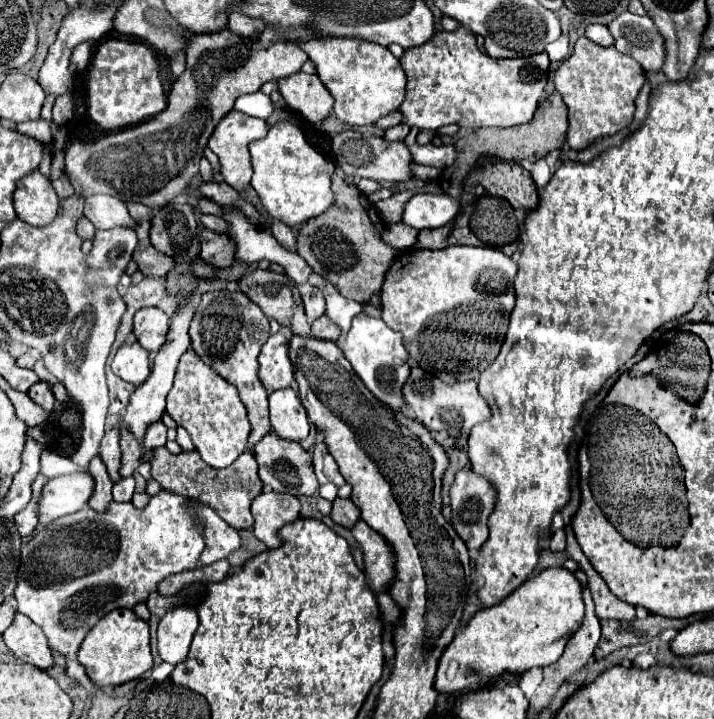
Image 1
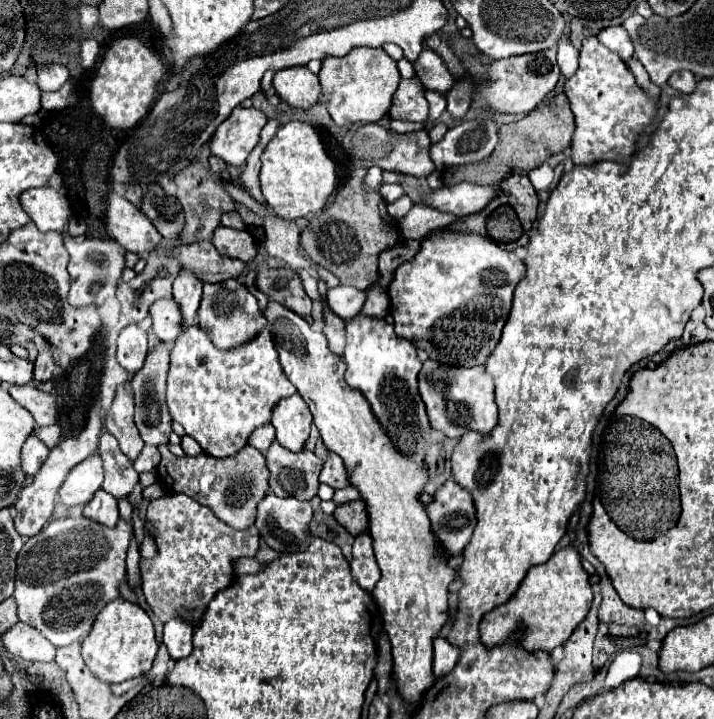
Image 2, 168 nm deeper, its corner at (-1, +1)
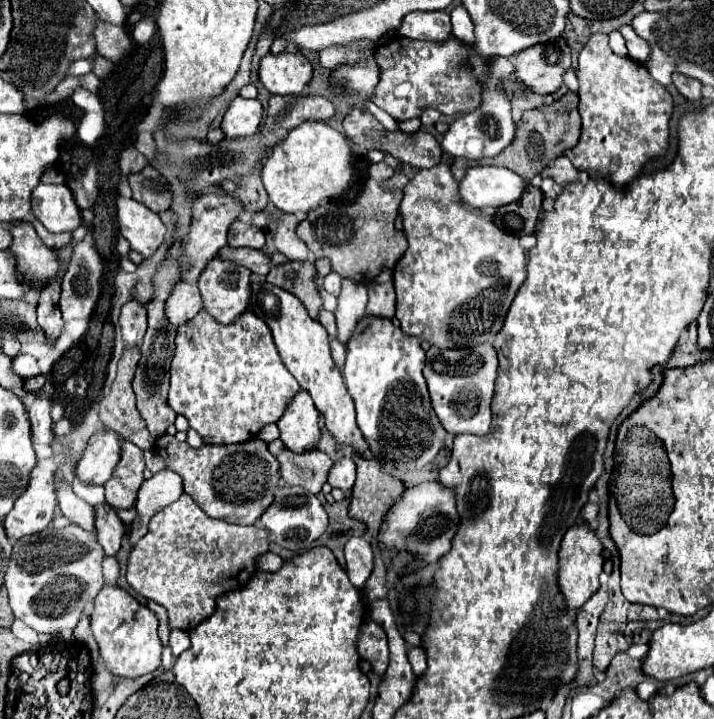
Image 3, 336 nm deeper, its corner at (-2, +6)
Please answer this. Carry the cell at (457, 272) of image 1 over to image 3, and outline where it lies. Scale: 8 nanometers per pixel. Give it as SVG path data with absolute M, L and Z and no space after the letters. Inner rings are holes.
M445 162L419 170L415 178L409 180L399 212L403 214L405 236L409 242L407 252L393 268L393 284L397 294L395 316L401 324L401 330L441 350L473 348L477 344L491 342L499 334L515 292L525 280L527 256L519 246L519 238L503 232L491 220L485 220L477 212L463 206L459 198L459 184L453 180L449 164Z

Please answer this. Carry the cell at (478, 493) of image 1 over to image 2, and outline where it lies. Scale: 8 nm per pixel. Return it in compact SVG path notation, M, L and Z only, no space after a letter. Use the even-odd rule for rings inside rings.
M448 479L438 487L432 503L426 505L426 513L434 537L446 547L446 553L452 557L462 555L476 527L476 511L470 493Z

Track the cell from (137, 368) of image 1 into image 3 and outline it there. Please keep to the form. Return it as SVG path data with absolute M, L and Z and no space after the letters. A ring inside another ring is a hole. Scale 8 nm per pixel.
M127 302L121 308L119 324L121 324L125 346L135 348L143 342L147 330L147 310L139 302Z

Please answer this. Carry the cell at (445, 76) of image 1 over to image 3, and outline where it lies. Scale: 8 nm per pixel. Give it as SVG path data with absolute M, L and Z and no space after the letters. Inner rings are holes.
M563 38L537 44L515 54L517 78L535 94L553 94L561 84L561 74L571 66L571 52Z

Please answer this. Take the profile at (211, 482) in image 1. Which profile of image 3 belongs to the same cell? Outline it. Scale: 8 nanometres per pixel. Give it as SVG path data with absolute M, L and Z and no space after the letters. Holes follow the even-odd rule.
M165 434L157 438L155 448L163 456L167 468L183 478L185 492L209 516L233 524L255 524L273 502L273 492L279 486L279 464L259 438L229 446L203 444L195 450L187 442L177 442L175 436Z

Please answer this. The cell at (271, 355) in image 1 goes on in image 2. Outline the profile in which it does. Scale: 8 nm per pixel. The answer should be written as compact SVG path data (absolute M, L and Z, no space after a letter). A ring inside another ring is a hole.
M198 325L190 327L190 331L184 331L172 345L168 393L166 393L170 415L176 423L180 423L186 429L186 435L196 439L204 449L204 453L212 457L230 457L236 451L240 451L248 443L248 435L256 427L270 423L272 409L278 405L278 401L294 393L296 387L282 373L274 337L266 327L250 343L244 343L242 347L234 347L232 351L222 351L214 347L206 331L202 331Z

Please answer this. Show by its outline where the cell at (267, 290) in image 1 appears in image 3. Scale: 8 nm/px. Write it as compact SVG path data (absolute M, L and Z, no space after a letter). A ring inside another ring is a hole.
M285 262L273 266L267 274L267 282L297 296L305 304L311 318L317 318L321 310L321 298L315 286L315 278L317 272L311 262Z

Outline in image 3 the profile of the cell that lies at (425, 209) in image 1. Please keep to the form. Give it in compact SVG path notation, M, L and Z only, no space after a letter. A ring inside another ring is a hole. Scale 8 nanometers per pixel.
M475 166L459 182L459 196L471 208L505 206L521 198L529 182L507 168Z

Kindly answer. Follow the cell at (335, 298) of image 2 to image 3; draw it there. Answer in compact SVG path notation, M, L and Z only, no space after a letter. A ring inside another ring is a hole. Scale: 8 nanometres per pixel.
M335 272L327 274L327 276L323 278L323 286L325 286L325 290L327 290L327 292L331 292L331 294L339 296L339 292L341 292L341 276L339 276L339 274L335 274Z

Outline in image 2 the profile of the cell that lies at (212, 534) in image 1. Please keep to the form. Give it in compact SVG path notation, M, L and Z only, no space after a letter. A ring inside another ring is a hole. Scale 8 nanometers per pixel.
M164 495L150 501L146 519L154 529L156 541L156 557L140 557L146 603L162 623L182 617L186 623L196 627L214 595L234 581L234 561L256 555L260 535L248 529L236 531L228 527L208 507L188 495Z

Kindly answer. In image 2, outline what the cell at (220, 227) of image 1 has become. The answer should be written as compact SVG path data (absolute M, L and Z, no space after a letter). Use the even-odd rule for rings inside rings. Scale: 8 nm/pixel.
M236 211L224 213L224 215L221 217L221 225L225 227L232 227L238 230L246 228L246 224Z

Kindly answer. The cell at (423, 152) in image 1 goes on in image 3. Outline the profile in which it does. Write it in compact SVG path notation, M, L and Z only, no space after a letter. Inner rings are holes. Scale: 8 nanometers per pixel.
M493 56L489 60L489 66L491 66L491 74L485 82L479 110L459 116L449 126L447 134L443 136L441 150L451 154L453 158L461 156L467 160L479 160L479 158L487 158L487 156L497 156L503 148L507 148L511 144L511 140L515 136L515 124L511 120L511 102L507 100L507 94L503 92L505 76L509 76L515 68L511 64L511 58L501 58L501 56Z

